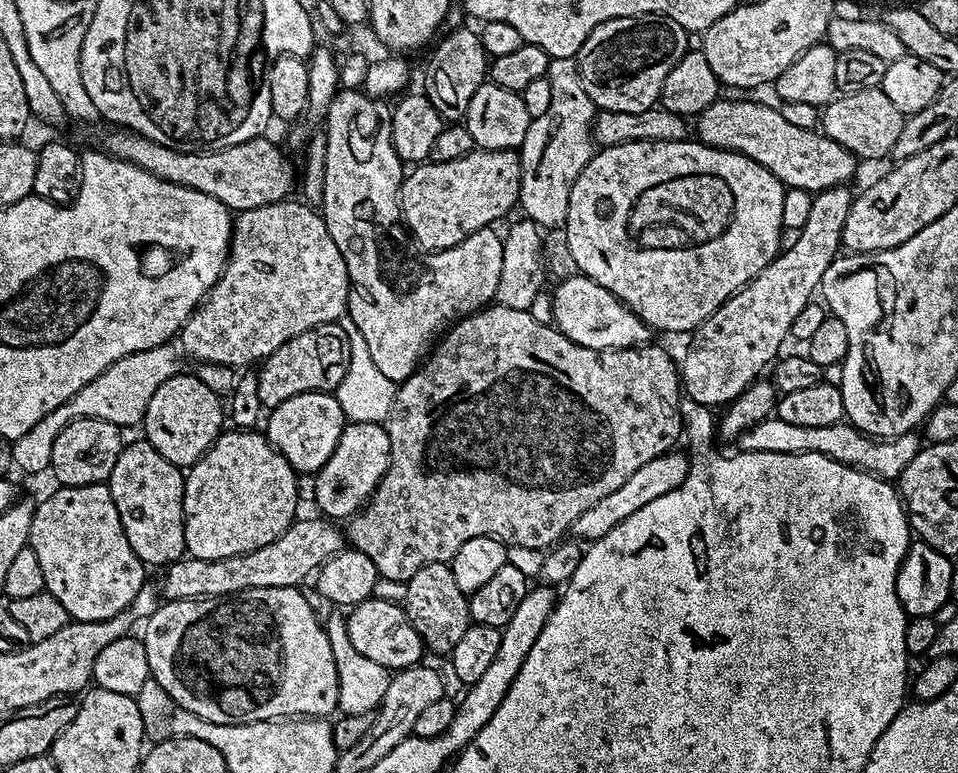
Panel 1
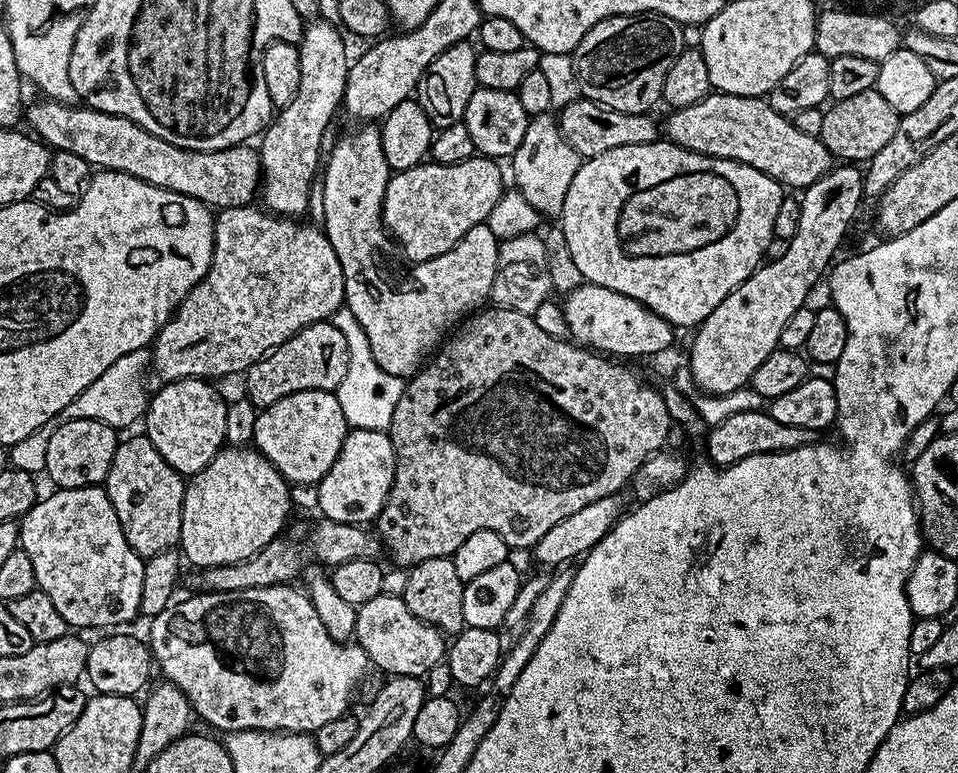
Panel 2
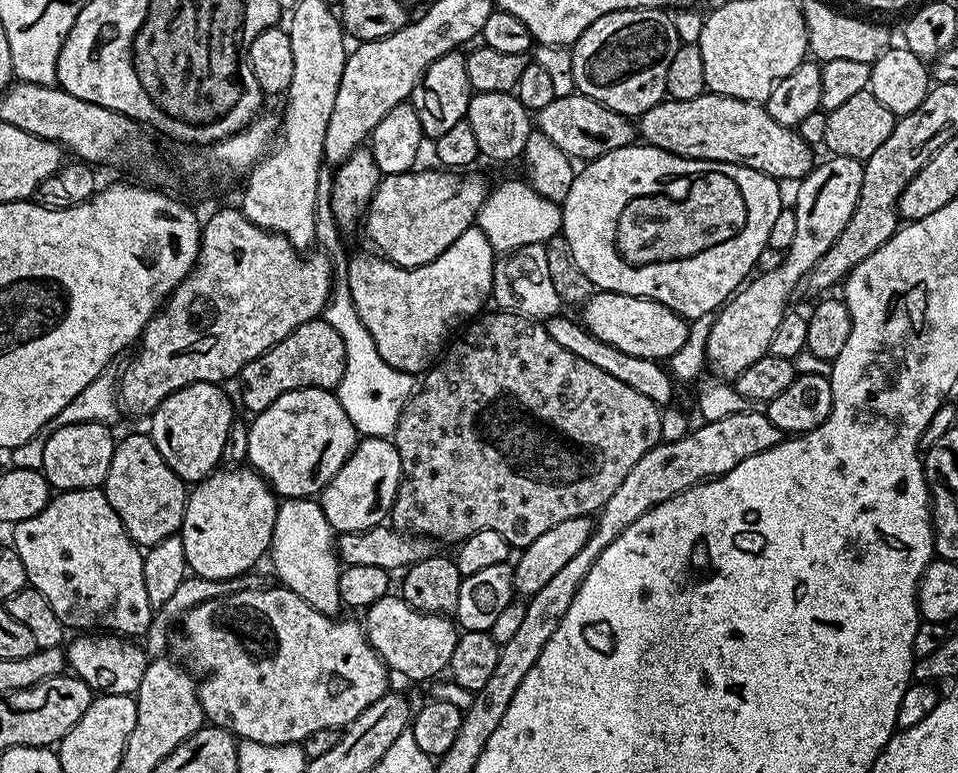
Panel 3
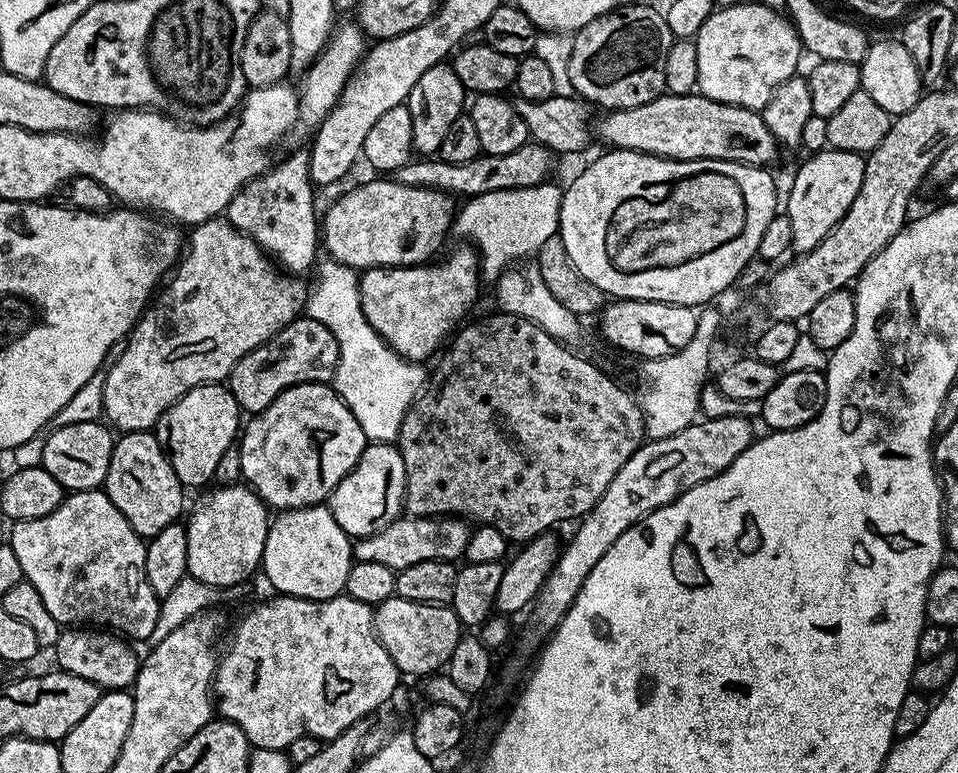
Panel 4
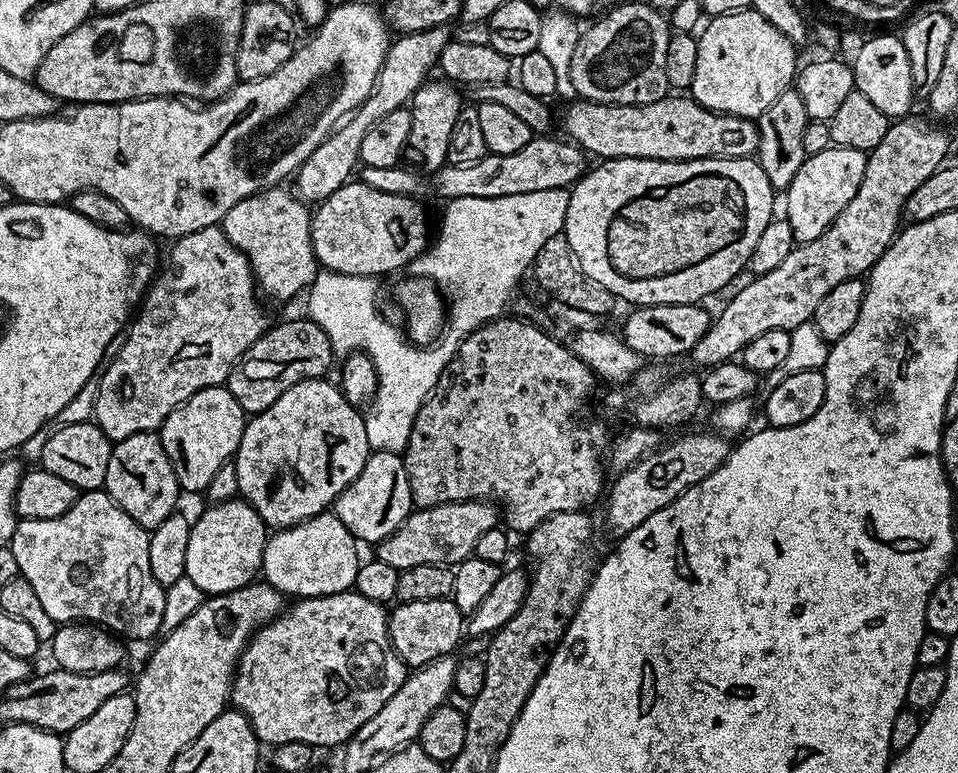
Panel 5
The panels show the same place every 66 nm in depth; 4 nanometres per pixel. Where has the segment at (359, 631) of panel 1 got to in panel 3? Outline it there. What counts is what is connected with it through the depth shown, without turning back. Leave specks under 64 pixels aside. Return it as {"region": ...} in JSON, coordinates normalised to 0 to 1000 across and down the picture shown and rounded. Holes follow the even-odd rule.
{"region":[[[406,768],[395,774],[395,779],[387,781],[379,797],[380,821],[401,855],[402,864],[412,873],[414,869],[426,880],[451,880],[467,865],[478,821],[477,809],[467,796],[437,792],[416,770]]]}

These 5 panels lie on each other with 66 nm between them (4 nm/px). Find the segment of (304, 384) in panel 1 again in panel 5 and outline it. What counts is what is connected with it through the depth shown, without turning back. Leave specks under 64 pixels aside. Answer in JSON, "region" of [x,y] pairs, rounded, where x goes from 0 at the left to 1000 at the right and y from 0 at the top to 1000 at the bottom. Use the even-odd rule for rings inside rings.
{"region":[[[314,411],[314,414],[296,414],[293,419],[285,418],[280,428],[276,429],[258,453],[246,466],[246,471],[240,479],[236,499],[244,515],[248,515],[248,525],[253,525],[256,536],[266,536],[286,525],[303,499],[307,499],[316,492],[333,492],[341,488],[342,475],[349,470],[344,437],[340,437],[340,427],[329,419],[327,414]]]}

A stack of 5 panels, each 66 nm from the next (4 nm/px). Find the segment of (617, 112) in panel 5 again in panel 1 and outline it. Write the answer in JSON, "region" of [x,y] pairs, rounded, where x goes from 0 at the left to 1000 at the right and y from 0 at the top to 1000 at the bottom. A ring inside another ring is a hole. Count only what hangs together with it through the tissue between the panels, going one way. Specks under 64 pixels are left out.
{"region":[[[747,129],[725,151],[725,180],[742,191],[769,197],[804,220],[808,230],[824,243],[836,243],[849,251],[864,243],[881,241],[894,223],[895,203],[875,189],[859,169],[834,166],[816,153],[813,138],[792,135],[789,129]]]}

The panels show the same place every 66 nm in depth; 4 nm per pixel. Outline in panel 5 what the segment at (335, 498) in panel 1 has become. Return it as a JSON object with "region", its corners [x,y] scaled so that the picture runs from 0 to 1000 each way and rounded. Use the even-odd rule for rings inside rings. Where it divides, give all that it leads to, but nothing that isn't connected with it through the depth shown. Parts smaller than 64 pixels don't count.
{"region":[[[389,583],[384,591],[382,603],[378,603],[378,613],[353,639],[349,653],[349,664],[361,680],[373,700],[391,706],[403,697],[429,662],[432,661],[428,639],[428,618],[424,613],[422,591],[415,585]]]}

